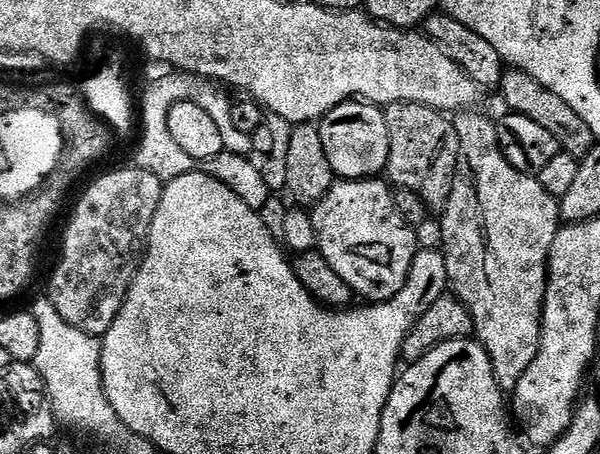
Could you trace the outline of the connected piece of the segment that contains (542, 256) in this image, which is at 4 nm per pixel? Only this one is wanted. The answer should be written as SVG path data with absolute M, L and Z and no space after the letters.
M461 112L452 119L453 127L459 140L459 156L457 168L459 180L453 182L469 182L475 192L481 244L483 244L483 270L487 278L487 290L463 290L463 284L451 287L452 293L461 301L461 305L471 316L473 334L476 341L487 352L491 360L491 368L495 380L502 391L512 392L523 380L523 372L531 368L531 360L539 352L541 343L541 313L545 307L545 285L549 282L549 249L555 240L561 221L561 207L558 199L543 188L531 174L519 172L503 156L499 148L496 121L491 117L484 118L481 114Z

